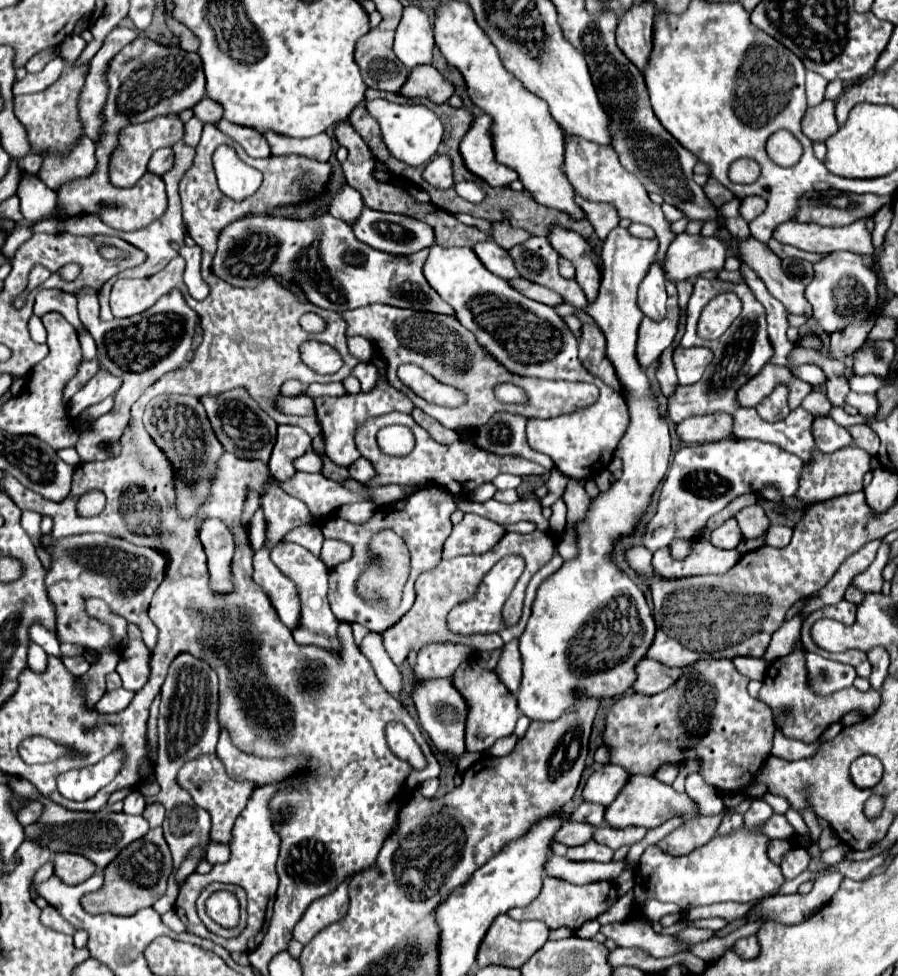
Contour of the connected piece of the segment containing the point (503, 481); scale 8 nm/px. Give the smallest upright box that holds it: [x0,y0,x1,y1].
[492,475,520,489]

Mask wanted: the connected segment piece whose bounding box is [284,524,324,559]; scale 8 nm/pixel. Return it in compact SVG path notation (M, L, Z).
M304 525L294 528L284 537L286 541L294 541L302 547L306 547L312 555L316 555L320 559L320 549L322 549L322 541L324 535L316 525Z

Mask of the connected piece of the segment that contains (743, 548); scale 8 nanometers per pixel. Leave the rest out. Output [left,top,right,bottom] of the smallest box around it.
[737,531,767,554]

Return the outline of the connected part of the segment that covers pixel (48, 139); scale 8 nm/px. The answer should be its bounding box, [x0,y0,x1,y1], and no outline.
[14,35,88,179]

